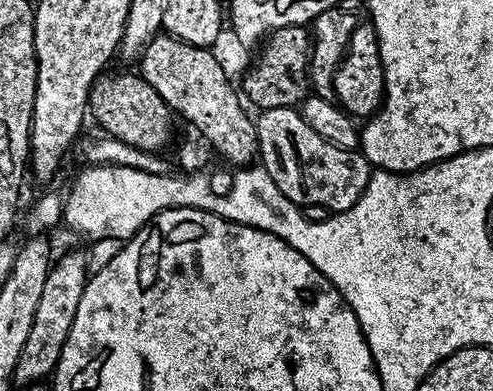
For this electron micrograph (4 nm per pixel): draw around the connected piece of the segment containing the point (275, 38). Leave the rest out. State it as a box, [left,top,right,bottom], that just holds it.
[241,25,311,112]

